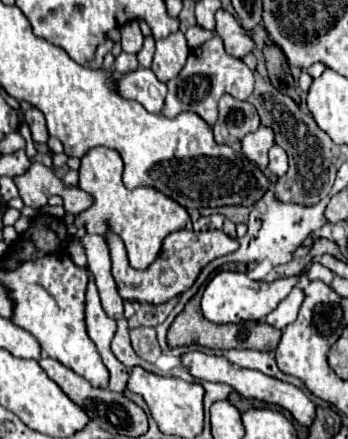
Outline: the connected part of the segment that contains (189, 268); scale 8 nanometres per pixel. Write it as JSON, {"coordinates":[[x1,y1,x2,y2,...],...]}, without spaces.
{"coordinates":[[107,228,107,232,105,232,105,242,111,252,113,276,115,276,121,298,131,300,131,302,147,302,147,304,163,304,163,302,183,294,185,290,189,290,193,286,193,282,197,280,197,276,209,262,213,262,215,258,227,256,239,248,237,240,225,236,221,230,207,230,207,232,177,230,177,232,171,232,163,240,161,252,151,266,147,266,145,270,135,270,129,266,123,240,111,228]]}

